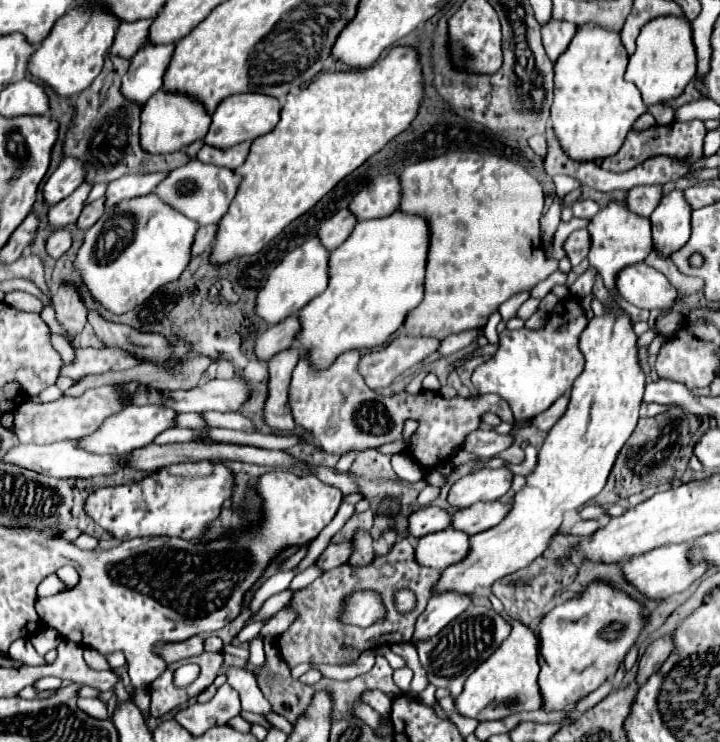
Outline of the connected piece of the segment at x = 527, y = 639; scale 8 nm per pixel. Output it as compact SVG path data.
M511 620L511 634L509 638L483 662L477 666L477 670L467 678L463 692L455 698L455 708L469 718L477 718L477 714L493 704L499 702L503 704L503 716L505 718L513 712L519 710L541 710L543 708L543 696L537 684L537 676L539 676L539 638L535 636L535 632L517 622Z

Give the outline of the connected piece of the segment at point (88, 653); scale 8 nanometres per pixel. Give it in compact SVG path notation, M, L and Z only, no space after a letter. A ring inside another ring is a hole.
M85 648L85 664L93 670L109 670L107 660L93 648Z

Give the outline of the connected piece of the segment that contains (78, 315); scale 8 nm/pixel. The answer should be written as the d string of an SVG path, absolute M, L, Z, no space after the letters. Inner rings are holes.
M61 284L53 294L53 306L57 320L67 328L71 336L83 330L85 326L85 302L79 296L79 288L73 284Z

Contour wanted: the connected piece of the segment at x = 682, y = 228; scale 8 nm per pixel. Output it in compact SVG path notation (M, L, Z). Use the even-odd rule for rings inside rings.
M673 190L665 194L651 214L651 224L655 248L661 248L665 256L681 248L691 236L691 206L685 200L685 192Z

